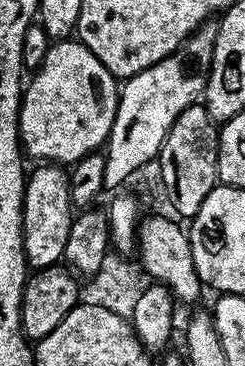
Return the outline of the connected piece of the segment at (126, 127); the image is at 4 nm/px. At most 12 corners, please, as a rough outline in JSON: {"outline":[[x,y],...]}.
{"outline":[[217,23],[123,81],[104,147],[107,191],[157,159],[203,97]]}

